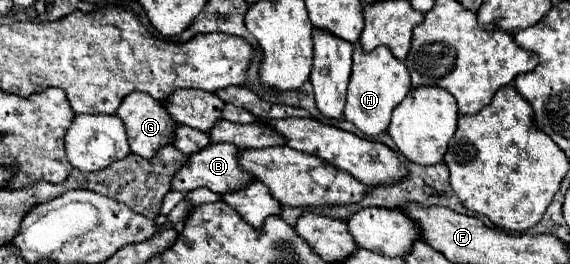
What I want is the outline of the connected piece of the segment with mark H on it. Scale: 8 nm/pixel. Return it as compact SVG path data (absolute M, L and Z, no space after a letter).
M357 42L353 48L353 72L347 88L347 104L345 104L345 120L353 122L367 136L379 136L387 132L393 108L403 100L403 96L411 90L409 70L397 60L387 46L379 46L371 52L365 52Z

